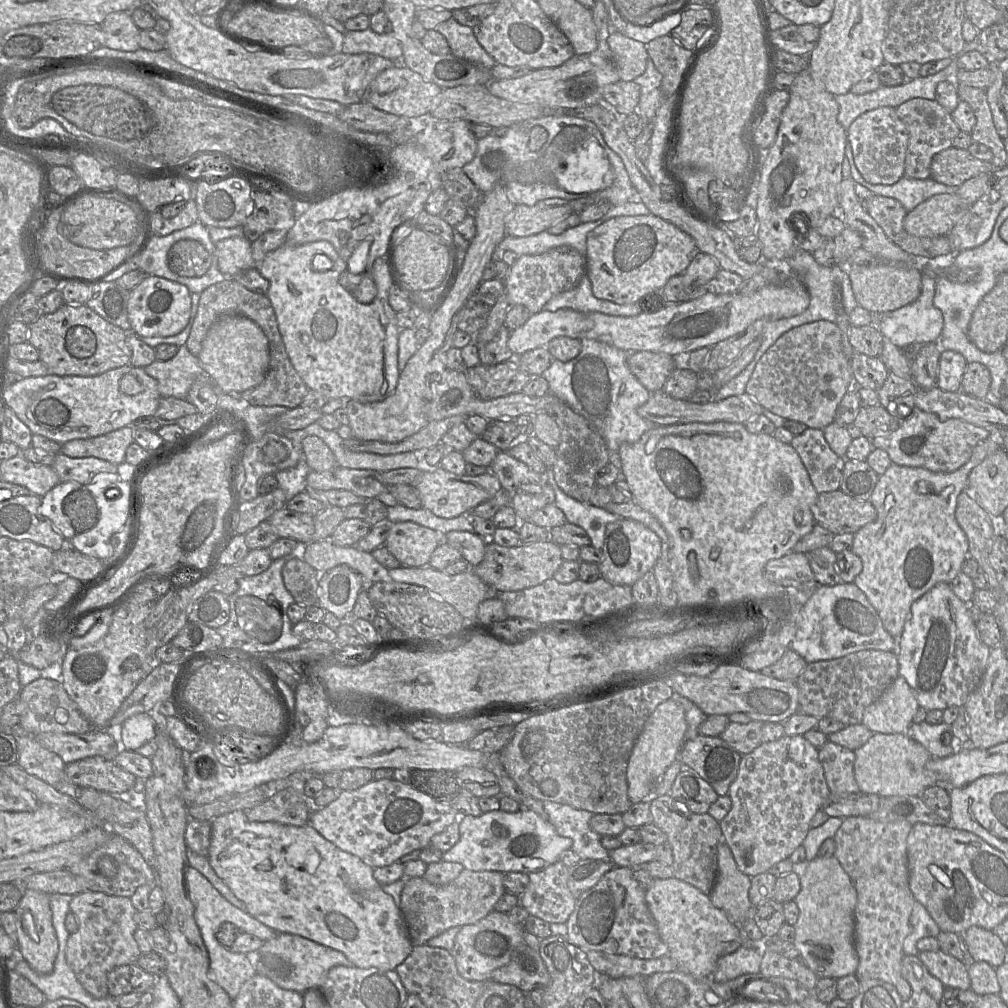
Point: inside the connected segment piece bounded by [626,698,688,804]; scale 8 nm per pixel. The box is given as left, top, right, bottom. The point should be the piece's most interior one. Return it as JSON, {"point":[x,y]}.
{"point":[658,746]}

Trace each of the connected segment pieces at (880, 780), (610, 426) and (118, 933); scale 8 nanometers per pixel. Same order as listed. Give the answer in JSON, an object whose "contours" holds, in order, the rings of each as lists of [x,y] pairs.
{"contours":[[[[874,733],[863,746],[854,752],[854,777],[861,793],[880,797],[920,796],[926,788],[937,784],[935,774],[926,769],[926,763],[932,758],[930,753],[920,743],[904,733]]],[[[582,338],[580,339],[580,342],[581,342],[581,351],[574,359],[567,362],[554,359],[551,365],[549,366],[549,368],[543,372],[542,376],[545,378],[545,380],[548,381],[550,392],[556,395],[561,401],[565,402],[568,406],[570,406],[576,413],[585,417],[590,422],[590,424],[597,430],[597,432],[604,438],[607,448],[610,452],[610,462],[612,462],[620,469],[621,461],[618,453],[620,446],[623,444],[635,443],[648,430],[650,430],[654,426],[664,426],[664,425],[655,424],[643,418],[638,413],[638,408],[648,401],[651,393],[645,388],[645,386],[641,384],[641,382],[637,379],[637,377],[630,371],[628,366],[628,357],[630,353],[622,349],[619,349],[615,346],[597,340],[593,340],[593,339]]],[[[86,891],[73,896],[70,902],[70,911],[78,920],[78,930],[70,934],[66,945],[66,960],[73,970],[77,980],[82,987],[94,998],[102,999],[107,997],[107,975],[114,968],[137,963],[142,954],[134,938],[137,924],[134,915],[139,912],[133,906],[129,897],[111,896],[103,892]]]]}

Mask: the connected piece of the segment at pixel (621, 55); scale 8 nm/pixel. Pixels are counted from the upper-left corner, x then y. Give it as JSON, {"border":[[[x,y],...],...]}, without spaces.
{"border":[[[610,21],[608,44],[620,80],[634,81],[644,73],[649,58],[645,44],[618,32]]]}

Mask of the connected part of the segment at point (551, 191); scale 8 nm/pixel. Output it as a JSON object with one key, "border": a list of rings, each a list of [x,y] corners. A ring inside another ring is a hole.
{"border":[[[567,114],[529,119],[509,128],[495,129],[494,134],[477,140],[475,157],[462,168],[483,193],[503,186],[514,205],[527,206],[550,198],[588,197],[608,201],[613,206],[639,201],[621,158],[606,144],[593,122]],[[535,126],[545,128],[548,138],[539,151],[533,152],[528,142],[530,130]]]}

